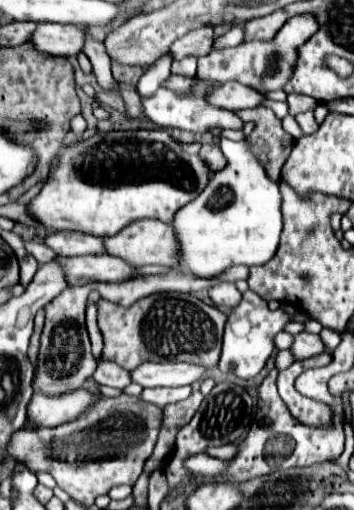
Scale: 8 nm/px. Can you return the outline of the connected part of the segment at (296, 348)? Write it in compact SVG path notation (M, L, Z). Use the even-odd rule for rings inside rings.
M300 332L300 334L294 334L290 352L292 352L294 360L304 360L304 358L312 358L312 356L324 352L324 344L320 342L320 338L316 334Z

